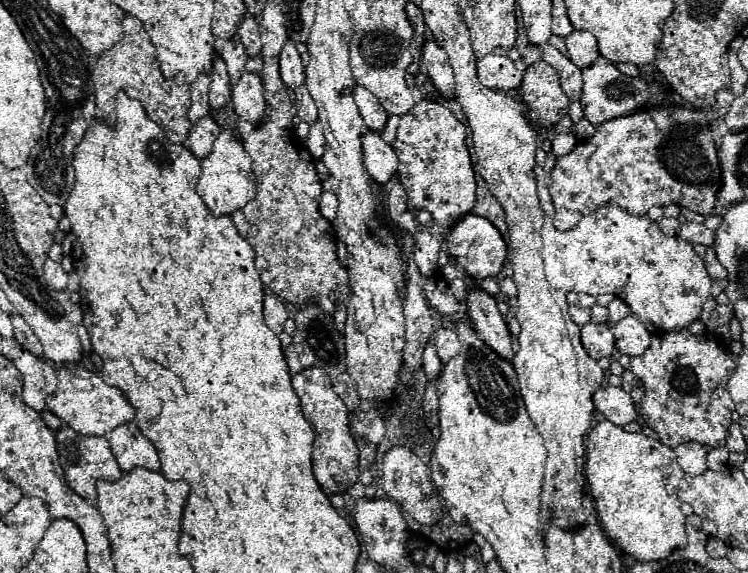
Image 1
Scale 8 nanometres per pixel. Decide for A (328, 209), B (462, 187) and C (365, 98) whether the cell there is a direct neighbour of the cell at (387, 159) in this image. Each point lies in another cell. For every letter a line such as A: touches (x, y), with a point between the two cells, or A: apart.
A: apart
B: touches (396, 157)
C: touches (373, 131)

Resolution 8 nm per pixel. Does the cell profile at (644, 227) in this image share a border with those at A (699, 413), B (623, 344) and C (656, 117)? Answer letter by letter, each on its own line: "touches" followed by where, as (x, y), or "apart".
A: touches (671, 330)
B: touches (637, 318)
C: touches (592, 212)

